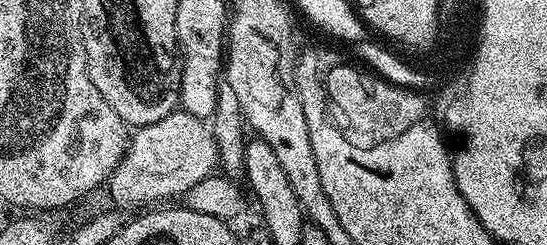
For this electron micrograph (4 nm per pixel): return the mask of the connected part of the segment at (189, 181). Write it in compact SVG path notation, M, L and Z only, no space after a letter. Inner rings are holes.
M173 110L161 117L161 121L140 127L130 136L127 151L109 180L111 199L115 202L112 204L119 209L146 208L178 200L175 199L178 195L186 196L189 189L212 175L218 162L219 149L208 124L188 111Z

